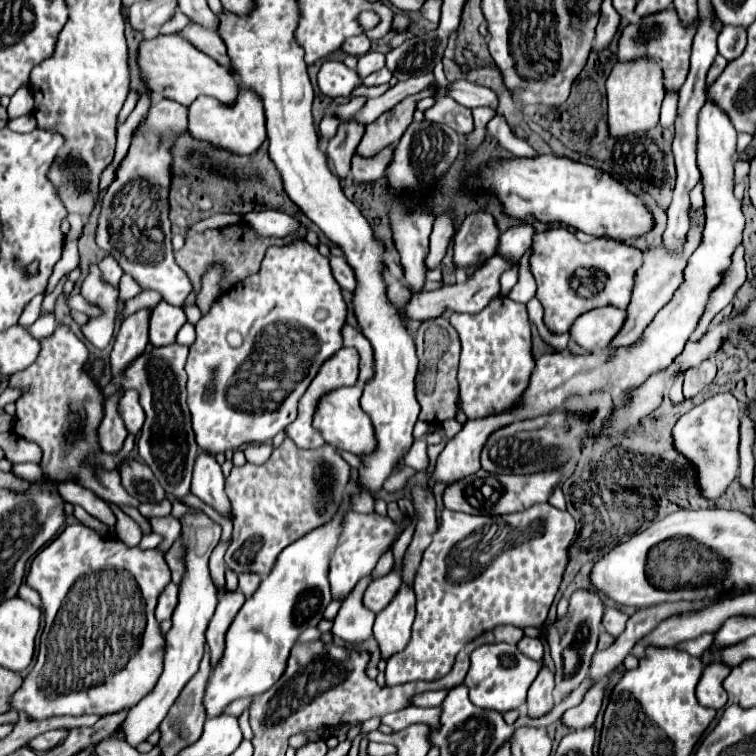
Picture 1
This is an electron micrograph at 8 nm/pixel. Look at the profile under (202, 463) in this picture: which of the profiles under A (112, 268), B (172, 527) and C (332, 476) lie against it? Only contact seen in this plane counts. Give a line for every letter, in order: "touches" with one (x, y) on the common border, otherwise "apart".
A: apart
B: apart
C: touches (228, 500)

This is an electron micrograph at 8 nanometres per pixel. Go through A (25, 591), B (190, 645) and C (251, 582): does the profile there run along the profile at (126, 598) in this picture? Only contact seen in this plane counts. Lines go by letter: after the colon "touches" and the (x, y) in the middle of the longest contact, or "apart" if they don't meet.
A: touches (36, 590)
B: touches (159, 676)
C: apart

